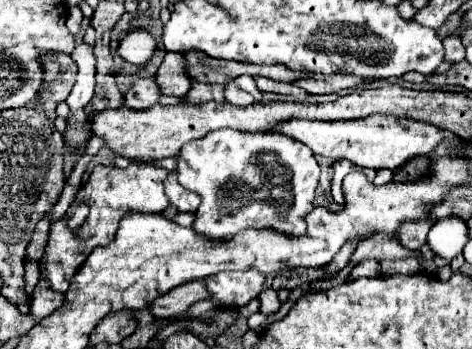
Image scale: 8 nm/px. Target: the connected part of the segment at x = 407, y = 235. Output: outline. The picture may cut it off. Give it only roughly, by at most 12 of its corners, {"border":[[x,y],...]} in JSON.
{"border":[[404,222],[396,230],[396,240],[408,250],[426,244],[432,224]]}

